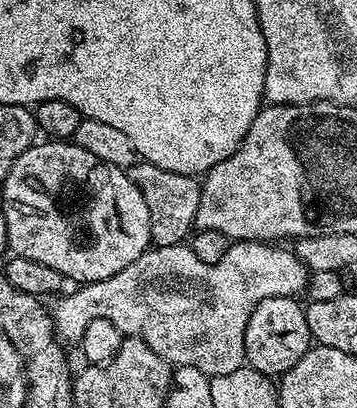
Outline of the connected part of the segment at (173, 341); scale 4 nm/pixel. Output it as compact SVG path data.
M236 241L234 244L228 245L225 256L221 256L221 260L217 260L217 264L210 266L209 264L201 264L201 260L197 260L197 256L193 256L190 245L180 244L178 246L160 246L158 248L148 249L146 254L142 254L137 260L133 260L133 264L129 264L129 268L121 268L121 272L117 272L113 277L107 278L103 282L87 282L80 285L79 290L75 290L72 294L67 294L59 303L56 304L55 310L53 306L53 330L56 335L64 343L75 342L78 343L82 339L83 333L86 332L87 325L93 320L104 318L109 320L116 326L117 330L123 336L132 334L133 337L139 338L143 334L143 338L147 341L146 349L154 355L156 359L162 360L169 364L172 362L175 366L187 366L188 371L198 372L208 376L218 376L221 374L228 374L229 372L239 370L245 362L243 356L243 341L245 340L245 328L249 324L249 316L257 308L257 304L261 304L270 298L290 298L296 292L301 291L308 285L309 270L305 265L304 259L297 258L290 254L287 250L281 250L275 244L268 244L266 241L262 242L241 242Z

